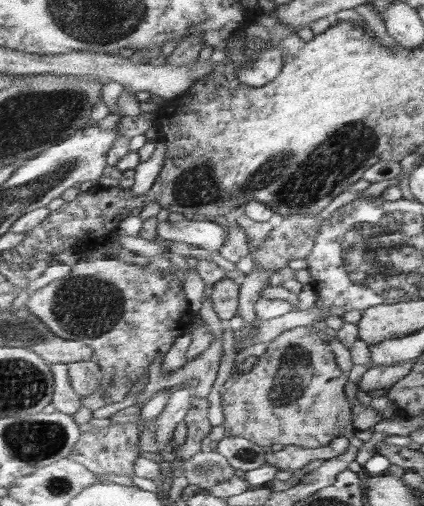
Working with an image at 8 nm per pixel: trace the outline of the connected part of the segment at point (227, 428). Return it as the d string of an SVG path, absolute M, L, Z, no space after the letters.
M311 326L283 332L247 373L229 384L222 402L224 434L248 438L267 449L274 444L322 448L341 436L351 439L357 428L344 392L345 377L328 342Z

